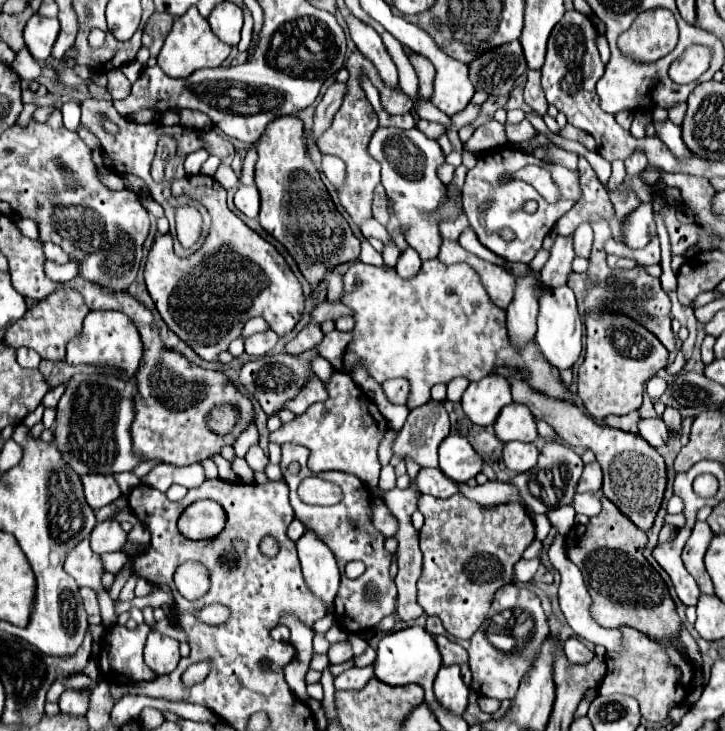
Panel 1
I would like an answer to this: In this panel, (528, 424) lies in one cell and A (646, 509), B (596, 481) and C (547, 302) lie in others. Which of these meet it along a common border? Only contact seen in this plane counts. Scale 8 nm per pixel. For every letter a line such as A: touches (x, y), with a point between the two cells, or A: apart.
A: touches (526, 407)
B: apart
C: apart

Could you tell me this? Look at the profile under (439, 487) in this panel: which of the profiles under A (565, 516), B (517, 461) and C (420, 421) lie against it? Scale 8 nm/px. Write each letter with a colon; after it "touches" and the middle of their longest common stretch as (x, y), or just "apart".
A: apart
B: apart
C: touches (429, 466)

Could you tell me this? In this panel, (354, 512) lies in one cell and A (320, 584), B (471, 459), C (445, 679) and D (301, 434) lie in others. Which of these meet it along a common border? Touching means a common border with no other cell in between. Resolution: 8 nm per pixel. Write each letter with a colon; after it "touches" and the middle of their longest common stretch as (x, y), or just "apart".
A: touches (334, 559)
B: apart
C: apart
D: touches (307, 453)

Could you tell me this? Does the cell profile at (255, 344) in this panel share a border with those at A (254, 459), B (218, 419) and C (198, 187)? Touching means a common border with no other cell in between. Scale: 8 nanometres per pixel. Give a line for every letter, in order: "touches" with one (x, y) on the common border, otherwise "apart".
A: apart
B: apart
C: touches (275, 331)

